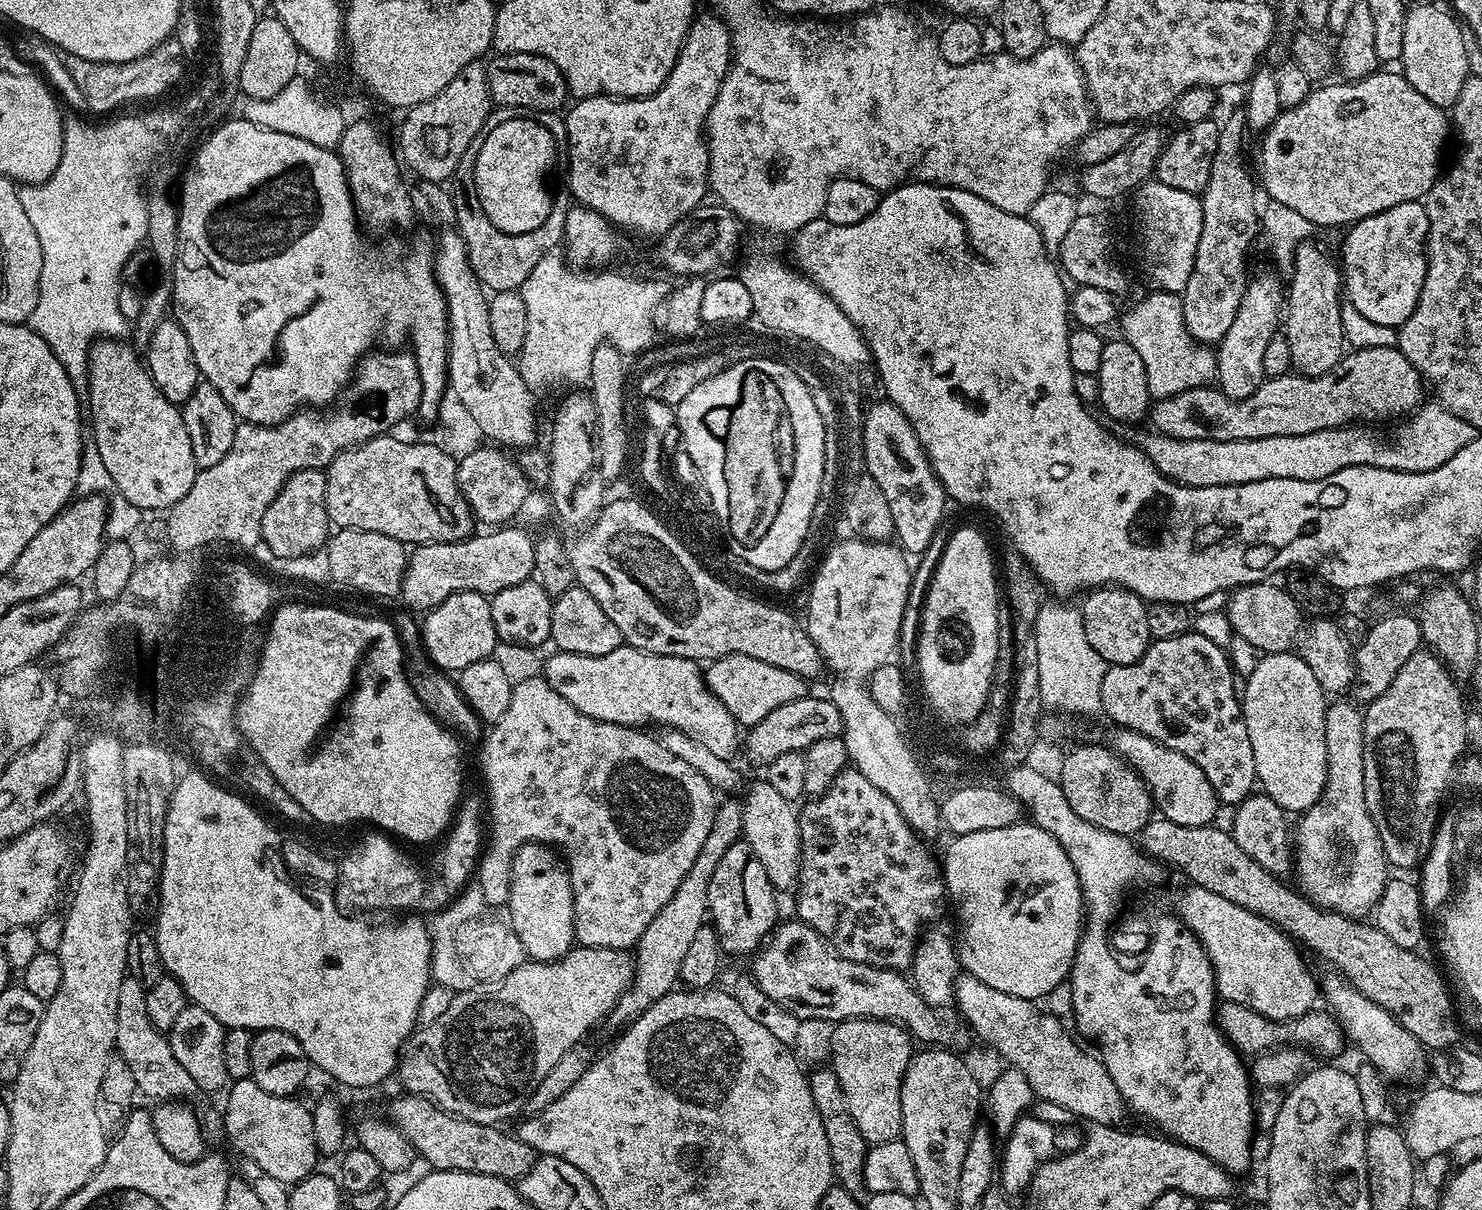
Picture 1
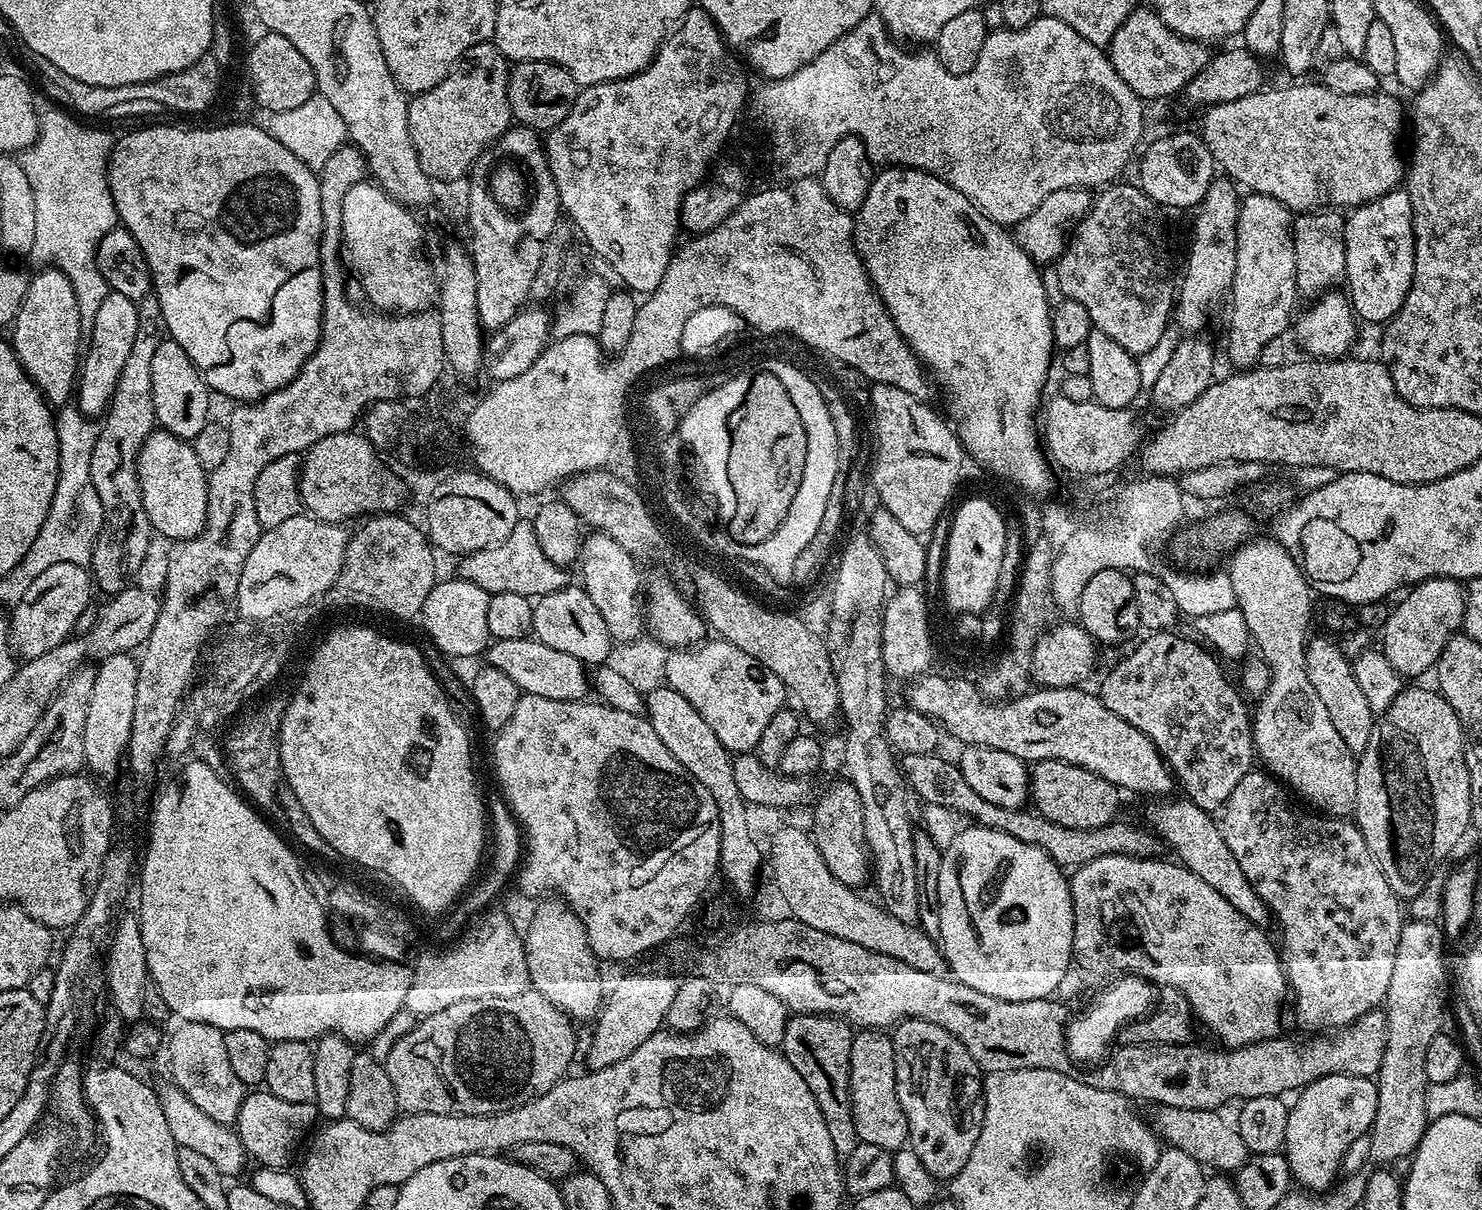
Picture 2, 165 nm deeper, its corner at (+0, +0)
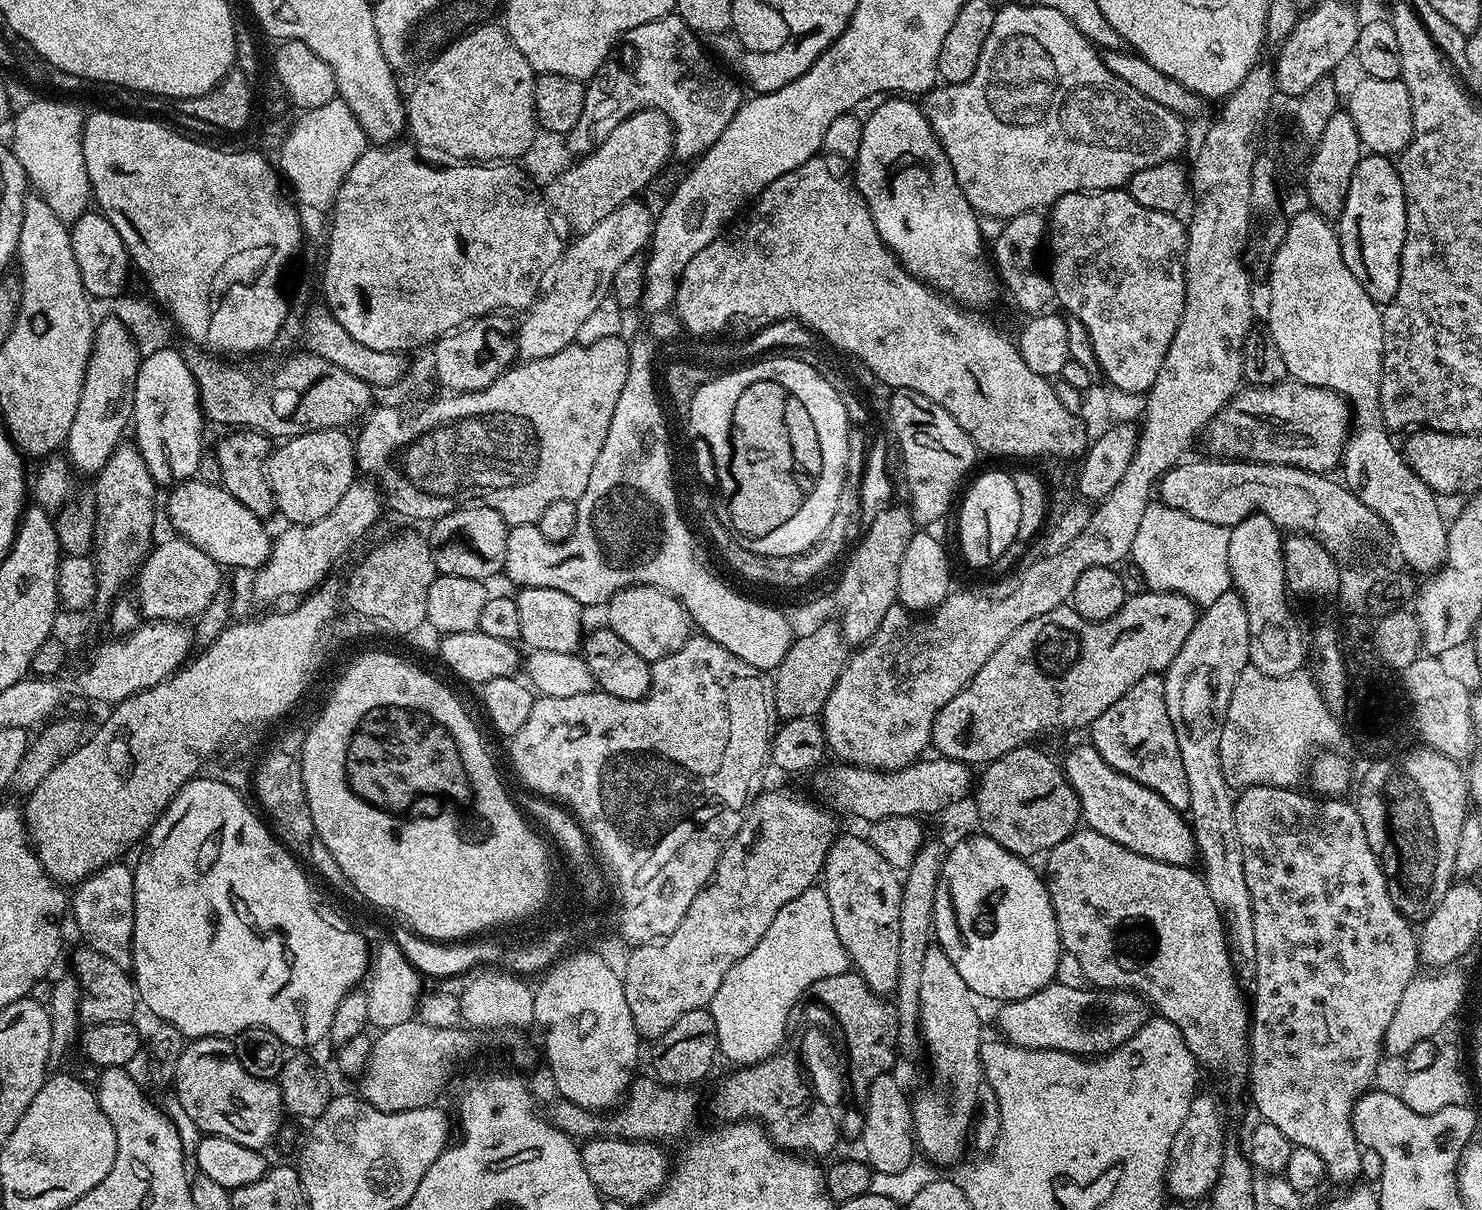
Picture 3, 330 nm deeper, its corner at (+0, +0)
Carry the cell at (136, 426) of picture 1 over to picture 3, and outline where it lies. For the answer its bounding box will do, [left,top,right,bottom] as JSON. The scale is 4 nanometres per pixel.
[168,478,273,568]

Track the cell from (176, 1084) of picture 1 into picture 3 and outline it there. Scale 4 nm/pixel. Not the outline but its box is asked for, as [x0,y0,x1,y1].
[70,862,134,969]

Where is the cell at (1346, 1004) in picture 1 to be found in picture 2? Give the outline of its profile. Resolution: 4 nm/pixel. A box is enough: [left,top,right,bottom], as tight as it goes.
[1147,798,1270,929]

